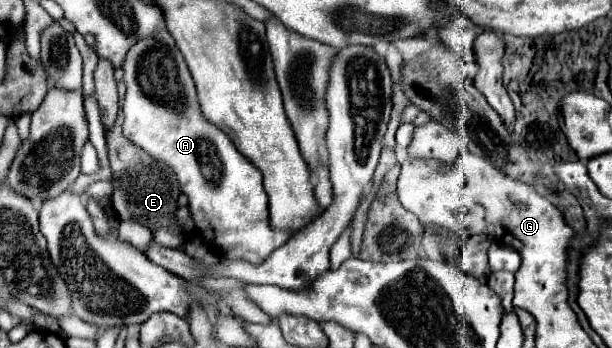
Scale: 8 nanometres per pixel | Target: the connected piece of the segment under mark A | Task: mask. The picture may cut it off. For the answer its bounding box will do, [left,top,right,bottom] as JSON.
[123,27,289,265]

